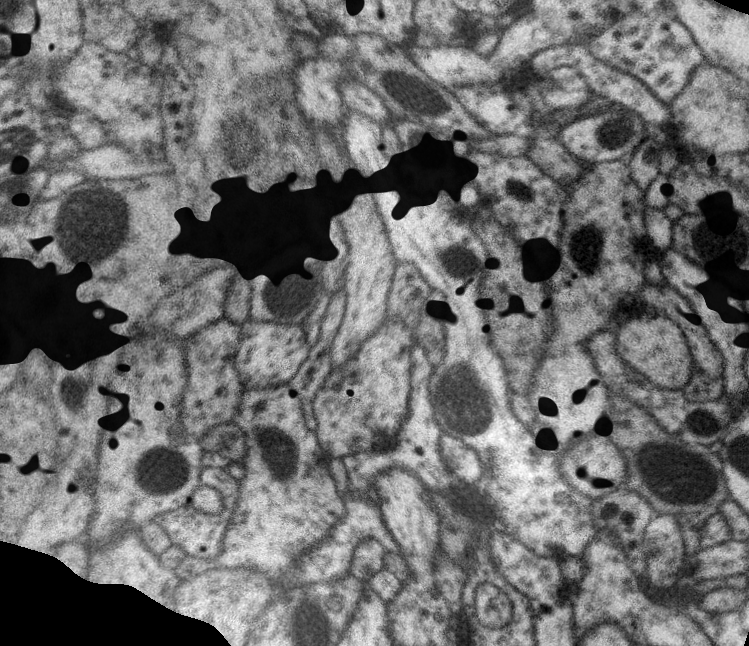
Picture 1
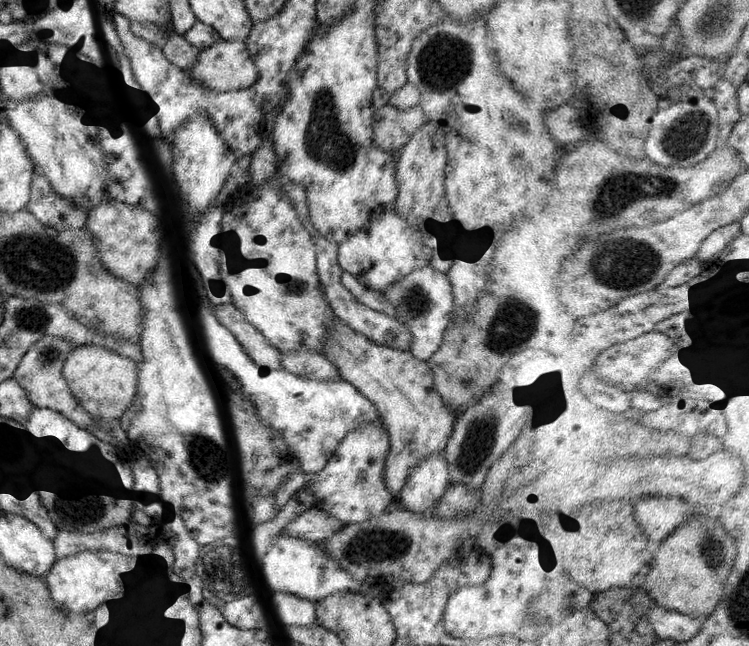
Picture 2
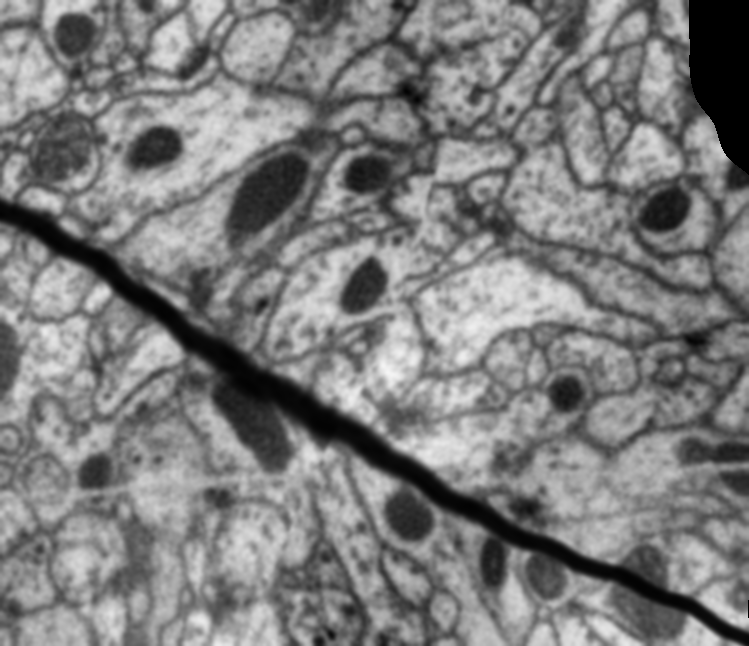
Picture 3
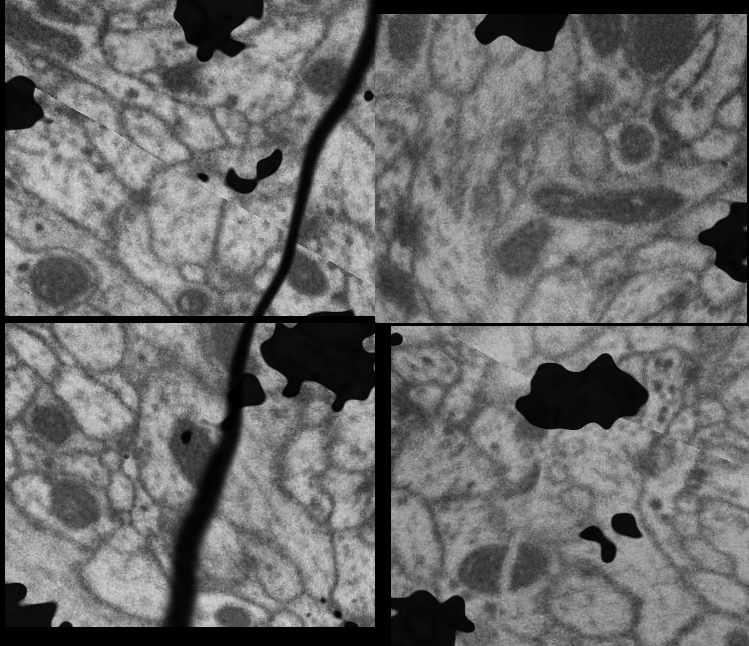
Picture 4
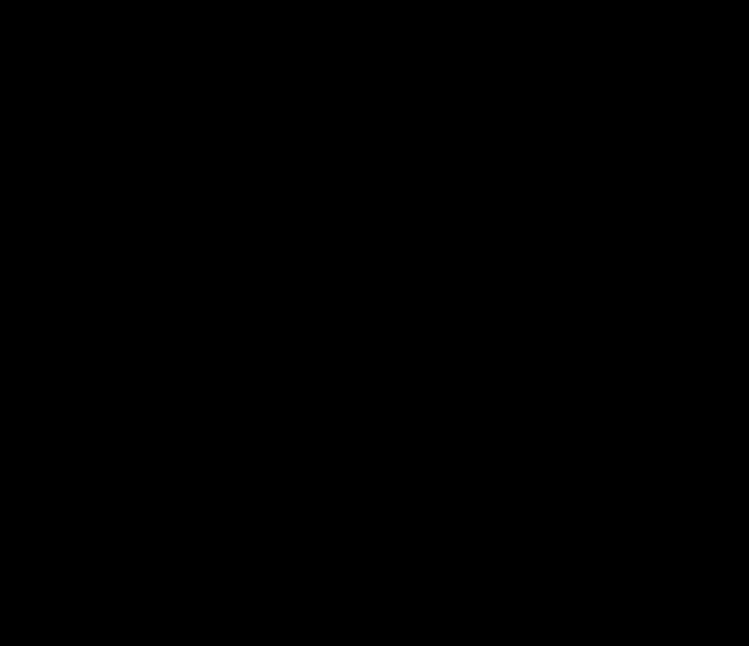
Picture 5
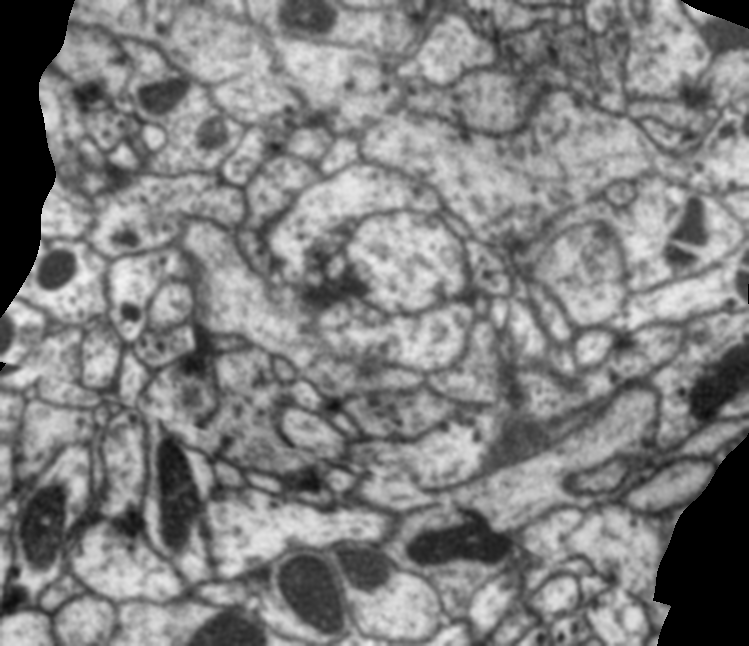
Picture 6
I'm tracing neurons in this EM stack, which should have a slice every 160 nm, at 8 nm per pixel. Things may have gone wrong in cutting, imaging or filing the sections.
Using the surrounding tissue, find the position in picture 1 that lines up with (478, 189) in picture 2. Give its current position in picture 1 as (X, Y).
(164, 349)

